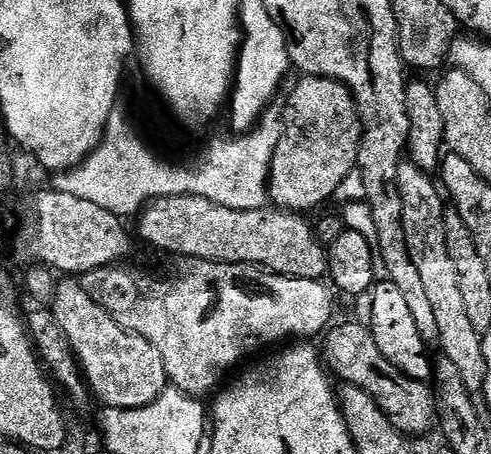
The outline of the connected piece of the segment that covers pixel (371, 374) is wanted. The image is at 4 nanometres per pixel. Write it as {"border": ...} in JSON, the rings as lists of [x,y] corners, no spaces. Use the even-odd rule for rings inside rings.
{"border":[[[339,322],[330,325],[319,342],[319,353],[328,373],[334,379],[341,378],[337,380],[346,386],[363,388],[363,392],[367,392],[367,396],[371,396],[371,400],[379,404],[383,416],[387,416],[387,420],[401,434],[412,436],[434,429],[437,406],[430,387],[424,382],[408,378],[403,372],[399,372],[399,368],[392,366],[387,356],[379,352],[379,344],[375,344],[375,336],[369,331],[368,325]]]}

